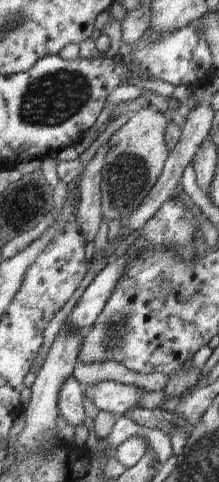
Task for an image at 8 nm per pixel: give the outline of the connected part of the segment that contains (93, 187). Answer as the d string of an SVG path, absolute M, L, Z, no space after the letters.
M106 146L99 149L98 153L86 165L84 172L79 176L77 188L80 191L81 200L76 210L75 222L79 226L79 232L83 234L85 244L95 240L102 222L101 211L101 170L105 166Z

